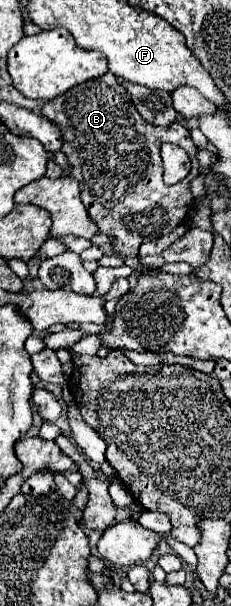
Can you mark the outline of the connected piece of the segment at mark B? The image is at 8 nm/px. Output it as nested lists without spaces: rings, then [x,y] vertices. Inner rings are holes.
[[[109,71],[97,79],[79,83],[73,89],[69,89],[67,93],[47,101],[41,115],[61,127],[61,131],[63,131],[63,149],[61,151],[67,155],[67,159],[73,167],[69,175],[73,175],[81,183],[81,199],[89,211],[89,217],[97,223],[99,233],[113,237],[111,247],[115,249],[115,253],[119,253],[121,257],[135,257],[139,253],[141,243],[153,241],[161,235],[167,235],[177,225],[181,225],[185,221],[185,217],[193,205],[189,181],[199,175],[199,161],[197,161],[199,149],[193,145],[189,129],[185,129],[181,123],[173,123],[171,127],[155,127],[155,125],[147,123],[135,109],[123,83]],[[161,143],[175,143],[189,153],[191,171],[185,179],[187,183],[177,183],[171,187],[163,183],[163,173],[161,173],[163,167],[161,167],[161,155],[159,155]]]

